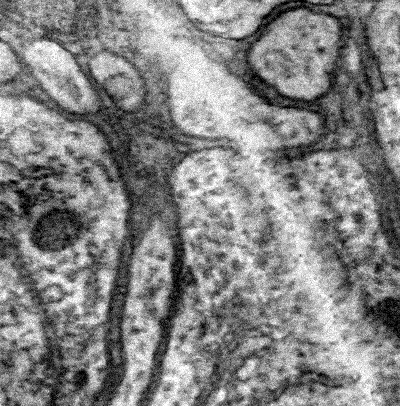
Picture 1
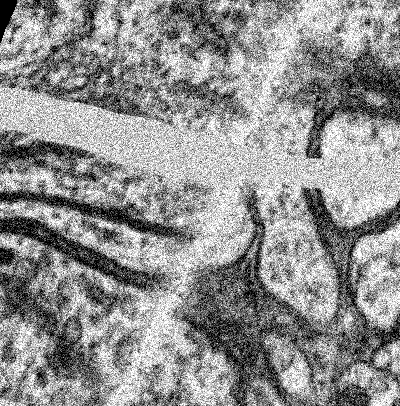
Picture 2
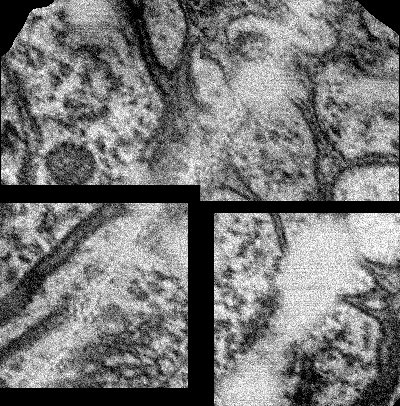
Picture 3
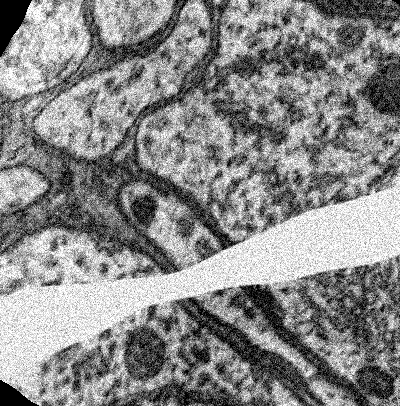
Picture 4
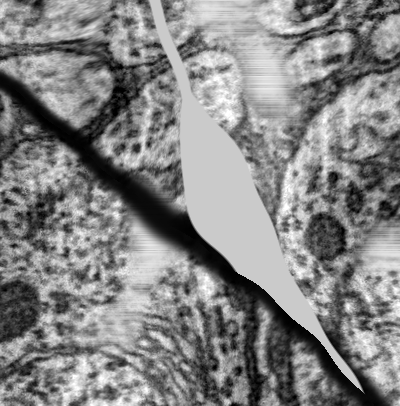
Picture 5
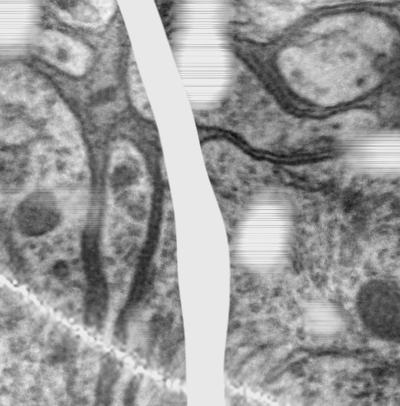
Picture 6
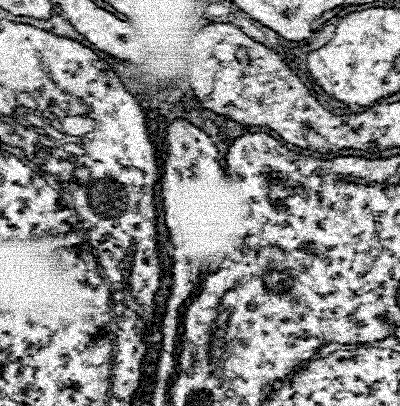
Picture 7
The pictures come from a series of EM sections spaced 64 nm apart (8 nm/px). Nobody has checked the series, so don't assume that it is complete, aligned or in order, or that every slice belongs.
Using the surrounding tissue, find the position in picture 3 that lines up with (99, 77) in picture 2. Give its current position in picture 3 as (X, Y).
(148, 366)

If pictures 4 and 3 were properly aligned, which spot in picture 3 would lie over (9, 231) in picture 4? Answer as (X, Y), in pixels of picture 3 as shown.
(167, 57)

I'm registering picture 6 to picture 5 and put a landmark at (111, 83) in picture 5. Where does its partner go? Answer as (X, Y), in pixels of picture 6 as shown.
(280, 58)

